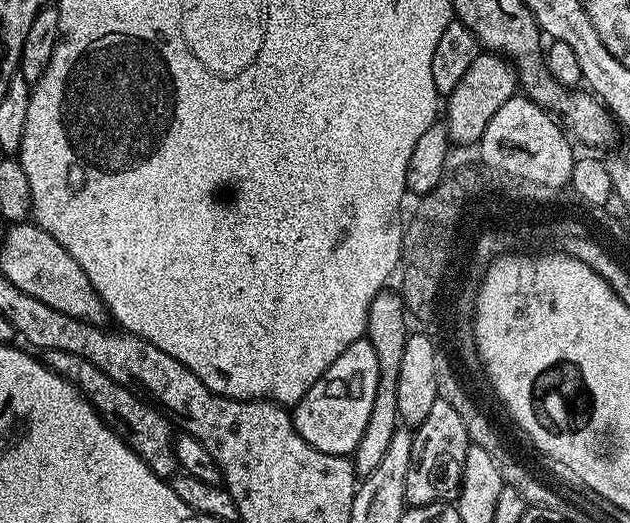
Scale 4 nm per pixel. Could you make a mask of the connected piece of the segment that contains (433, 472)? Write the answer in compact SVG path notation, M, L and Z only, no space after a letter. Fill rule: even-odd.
M440 397L413 435L412 460L405 476L406 505L413 507L438 502L454 503L458 499L463 479L465 452L472 446L465 420L461 420L461 412L457 412L449 400Z

